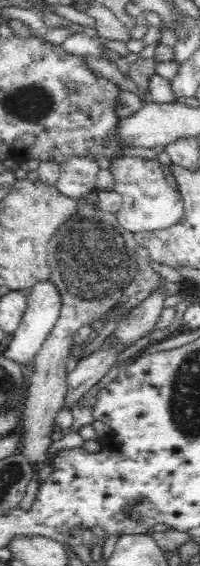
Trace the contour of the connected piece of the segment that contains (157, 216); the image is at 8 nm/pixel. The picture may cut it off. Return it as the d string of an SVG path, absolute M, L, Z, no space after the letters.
M116 156L110 159L108 170L114 178L113 190L121 195L122 207L117 211L119 225L133 234L145 231L168 229L178 223L183 215L183 199L168 184L158 159L140 156Z

